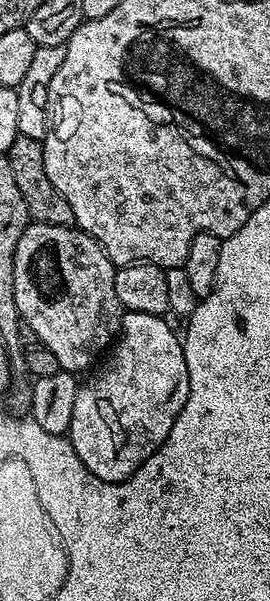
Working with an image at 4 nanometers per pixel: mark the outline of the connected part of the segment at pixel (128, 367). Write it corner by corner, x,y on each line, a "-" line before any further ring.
126,311
121,323
121,333
110,351
112,354
107,366
101,367
102,365
100,365
94,371
96,374
87,383
84,381
80,385
77,400
73,400
73,420
71,421
69,440
73,444
81,464
85,464
85,468
89,468
89,472
93,472
93,476
97,476
103,482
123,482
130,475
137,473
145,464
145,460
149,460
149,456
153,456
153,452
157,452
157,448
161,448
161,444
167,439
173,428
173,420
177,420
181,408
185,408
185,400
189,396
189,368
185,364
185,352
180,335
178,333
175,335
174,328
166,322
167,320
166,317
149,312

